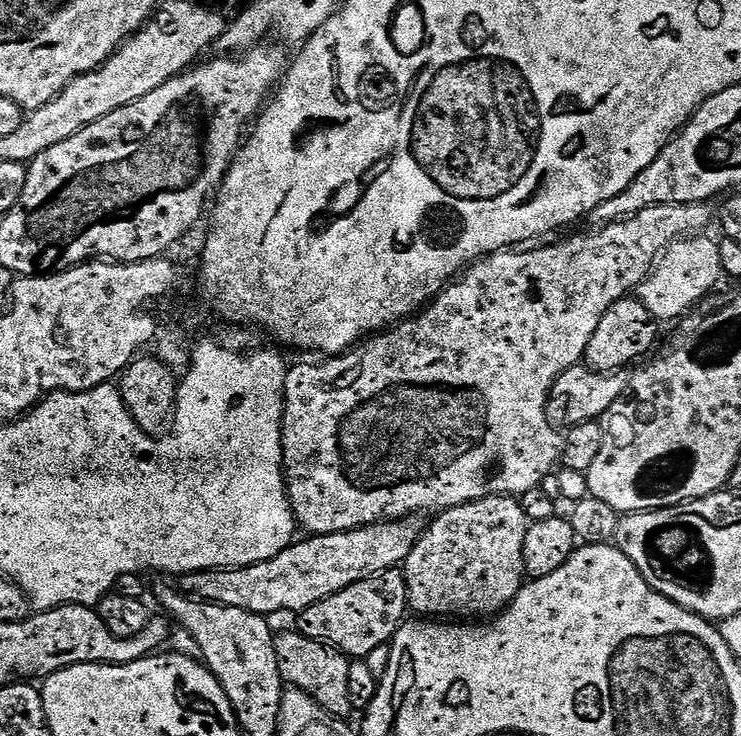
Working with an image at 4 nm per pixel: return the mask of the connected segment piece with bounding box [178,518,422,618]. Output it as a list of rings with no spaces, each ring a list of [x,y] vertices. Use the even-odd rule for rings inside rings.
[[[401,518],[391,522],[377,522],[368,524],[365,528],[352,528],[349,532],[325,532],[312,534],[309,540],[297,539],[289,544],[282,554],[270,558],[266,562],[251,564],[245,568],[211,568],[201,572],[185,572],[179,577],[178,587],[181,592],[205,604],[221,604],[234,606],[238,610],[253,612],[259,616],[271,617],[271,612],[304,612],[314,602],[333,596],[351,584],[357,584],[365,576],[375,576],[378,572],[385,572],[387,568],[403,565],[404,560],[414,550],[420,540],[422,524],[416,518]]]

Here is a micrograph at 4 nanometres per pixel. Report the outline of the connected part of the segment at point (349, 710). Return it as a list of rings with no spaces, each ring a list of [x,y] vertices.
[[[298,630],[275,633],[274,654],[278,654],[278,670],[284,675],[289,685],[302,689],[318,706],[322,706],[331,716],[351,717],[354,709],[350,702],[350,660],[339,648],[309,636],[303,636]]]

